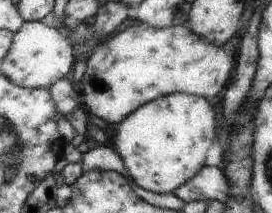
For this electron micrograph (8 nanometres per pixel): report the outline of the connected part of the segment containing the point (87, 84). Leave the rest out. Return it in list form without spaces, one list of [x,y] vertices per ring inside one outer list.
[[[143,24],[130,26],[94,46],[79,90],[91,115],[104,119],[114,128],[140,107],[174,93],[205,98],[220,95],[231,83],[234,61],[234,51],[208,43],[188,24],[162,29]]]

